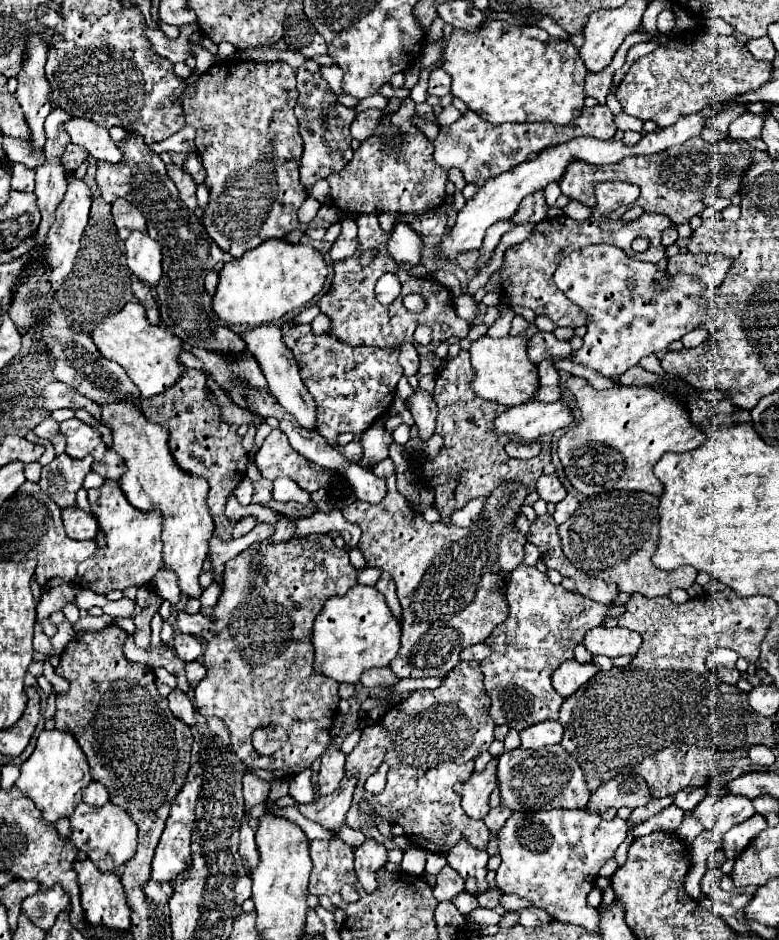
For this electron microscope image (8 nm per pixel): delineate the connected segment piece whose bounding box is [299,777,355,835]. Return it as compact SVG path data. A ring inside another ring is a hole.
M355 777L353 779L343 779L343 785L329 797L321 797L319 801L315 803L307 803L307 805L301 805L299 811L319 823L323 829L331 831L333 835L337 835L337 829L343 825L345 821L345 815L349 811L349 805L351 805L351 797L353 797L353 789L355 789Z

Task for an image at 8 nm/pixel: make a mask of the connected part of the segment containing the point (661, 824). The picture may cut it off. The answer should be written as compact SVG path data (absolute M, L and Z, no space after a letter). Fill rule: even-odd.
M669 805L661 813L657 813L653 819L647 823L641 823L641 827L635 827L635 835L649 835L653 831L663 831L663 833L675 833L683 821L683 811L677 809L675 805Z

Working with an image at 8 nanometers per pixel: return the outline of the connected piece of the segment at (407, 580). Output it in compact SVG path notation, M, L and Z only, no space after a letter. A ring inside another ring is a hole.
M387 457L373 467L373 473L387 483L387 495L381 503L371 505L363 501L355 501L347 509L343 509L343 517L349 523L361 527L363 535L357 547L363 551L367 565L389 571L389 575L397 583L397 597L403 607L403 623L401 623L401 649L397 657L391 661L391 669L401 679L405 677L441 677L451 671L459 663L459 653L463 647L481 643L489 637L495 625L507 619L507 603L505 593L497 589L499 575L511 573L517 565L523 563L523 545L525 535L513 529L509 523L515 513L523 507L523 499L527 491L521 483L499 485L489 497L485 505L485 517L473 523L467 529L459 529L455 525L447 527L443 523L427 523L421 513L415 513L407 499L395 487L395 465Z

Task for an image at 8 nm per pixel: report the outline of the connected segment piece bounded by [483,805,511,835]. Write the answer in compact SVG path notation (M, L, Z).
M497 805L497 807L493 807L487 815L485 815L485 825L489 827L489 831L491 833L499 833L499 829L503 827L503 823L505 823L505 819L511 815L511 809L509 807L503 807L503 805Z

